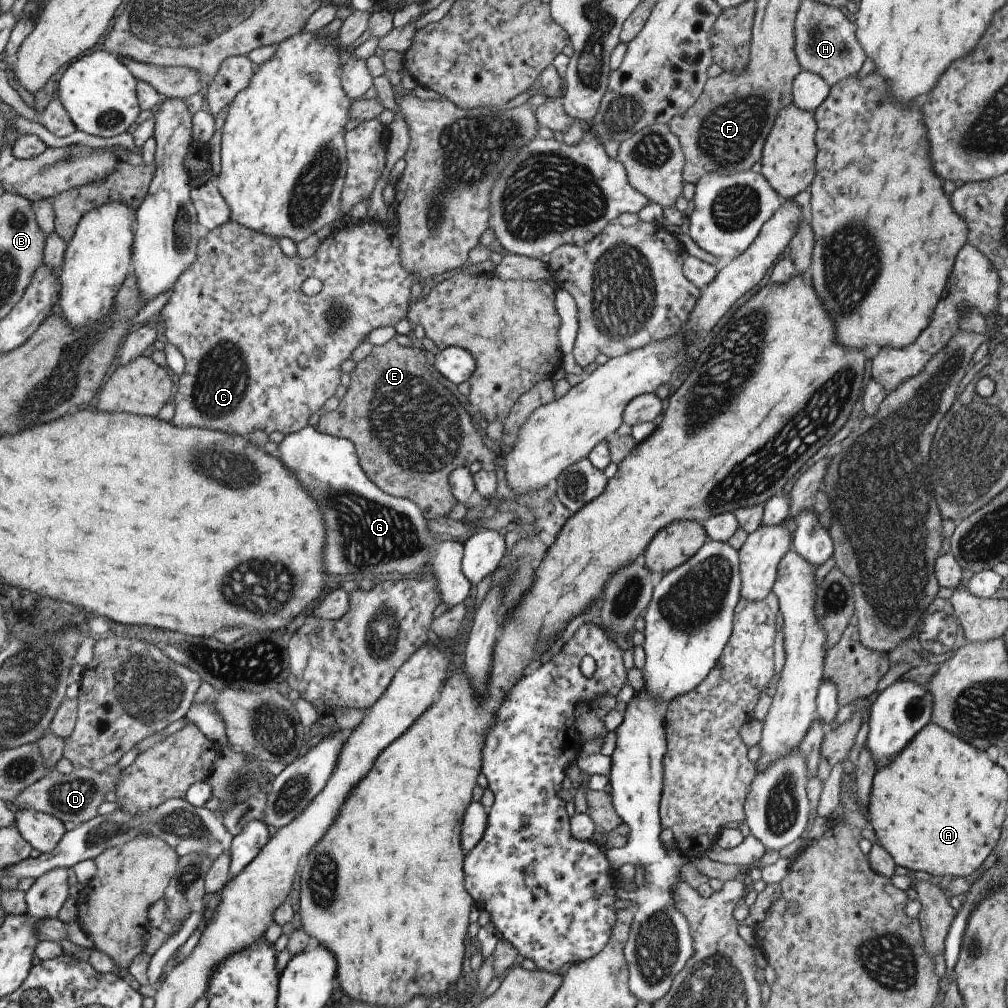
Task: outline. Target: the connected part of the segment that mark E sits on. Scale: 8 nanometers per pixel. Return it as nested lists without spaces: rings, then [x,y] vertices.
[[[395,338],[390,339],[383,345],[375,346],[364,359],[357,362],[355,369],[350,374],[351,381],[347,386],[347,393],[339,400],[339,405],[336,410],[323,411],[322,416],[319,418],[316,430],[324,433],[325,435],[332,435],[333,437],[340,437],[348,439],[354,444],[357,450],[359,463],[362,470],[386,493],[393,497],[402,497],[403,499],[411,500],[418,505],[423,515],[430,519],[436,520],[442,517],[446,517],[450,510],[457,504],[457,498],[451,492],[449,485],[449,474],[459,466],[469,467],[475,460],[481,460],[483,468],[493,468],[494,460],[497,458],[497,464],[501,463],[502,452],[497,450],[488,449],[485,446],[484,440],[480,436],[480,431],[477,428],[477,422],[471,418],[471,412],[465,410],[462,404],[456,399],[456,396],[446,388],[446,386],[440,383],[440,380],[436,379],[436,376],[432,374],[432,365],[428,365],[426,359],[425,349],[417,347],[408,347],[400,345]]]

